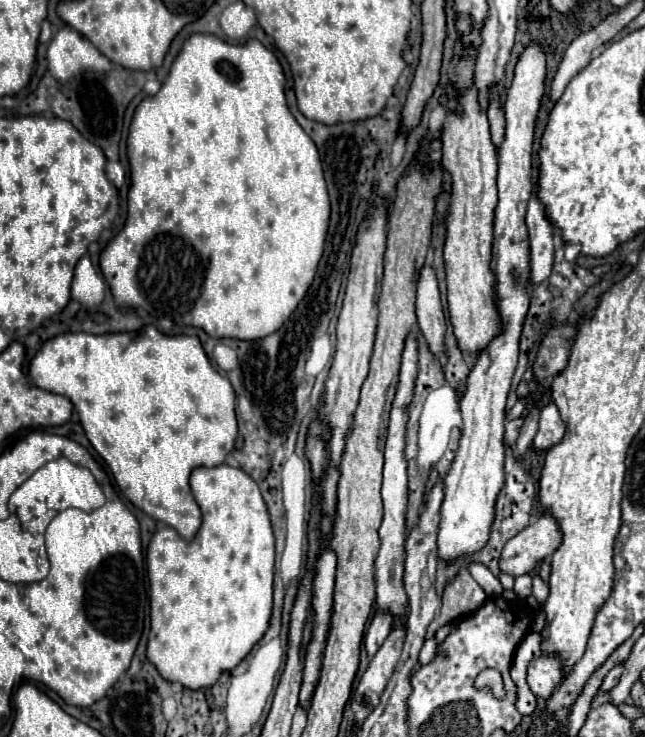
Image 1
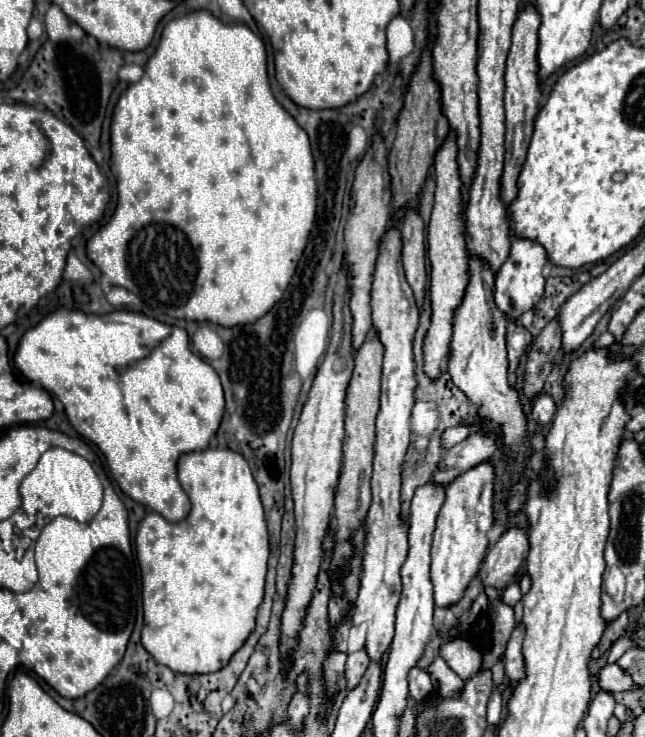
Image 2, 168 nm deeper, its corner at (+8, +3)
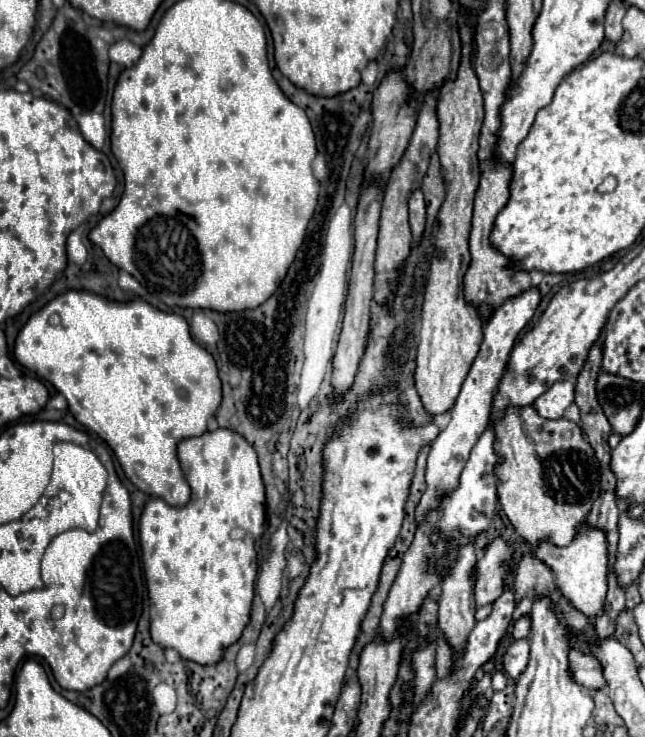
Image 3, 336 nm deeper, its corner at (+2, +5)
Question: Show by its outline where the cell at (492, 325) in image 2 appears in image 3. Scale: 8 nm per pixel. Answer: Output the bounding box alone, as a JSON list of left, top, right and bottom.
[493,406,601,548]

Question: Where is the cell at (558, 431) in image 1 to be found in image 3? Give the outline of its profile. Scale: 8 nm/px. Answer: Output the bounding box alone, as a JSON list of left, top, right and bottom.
[533,380,573,418]

